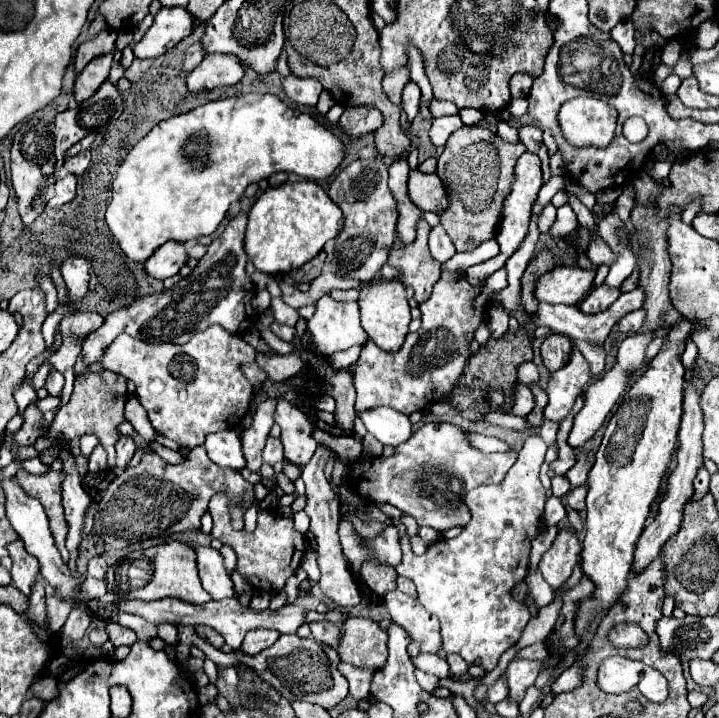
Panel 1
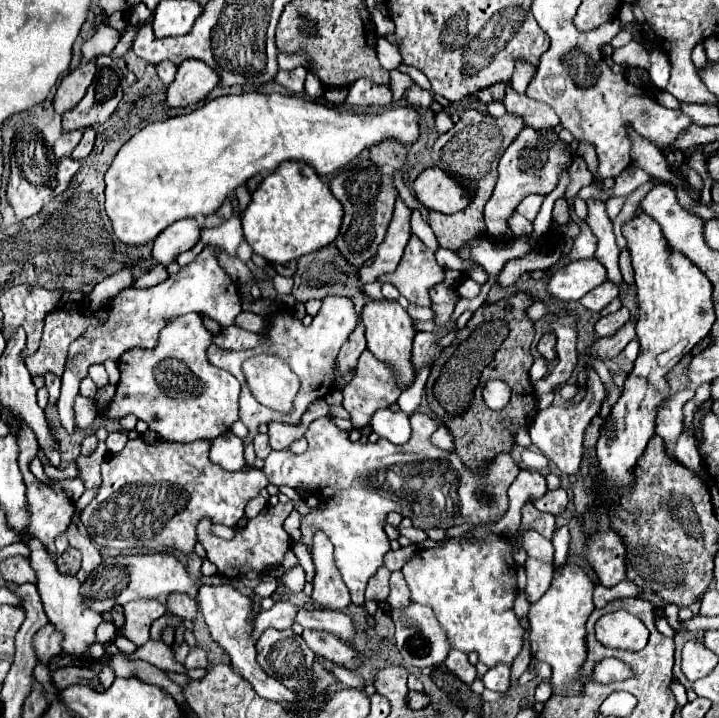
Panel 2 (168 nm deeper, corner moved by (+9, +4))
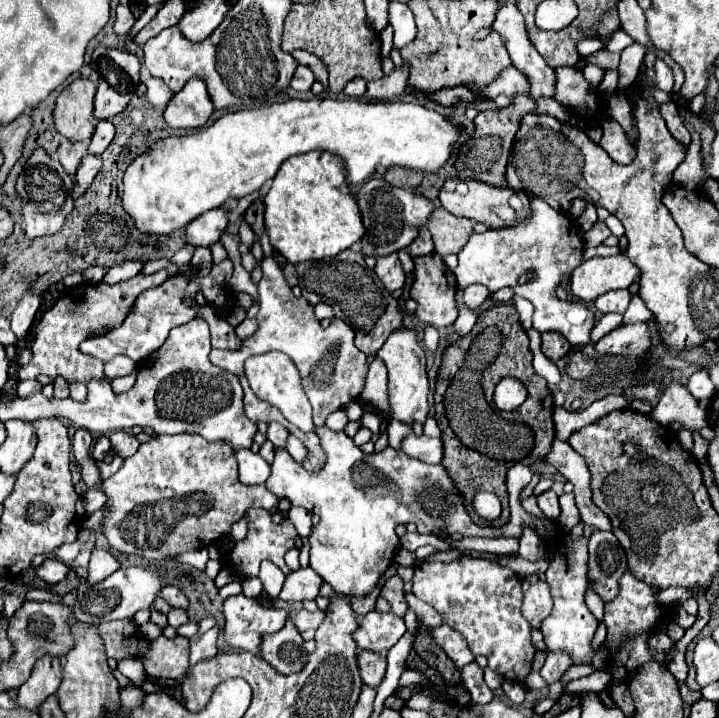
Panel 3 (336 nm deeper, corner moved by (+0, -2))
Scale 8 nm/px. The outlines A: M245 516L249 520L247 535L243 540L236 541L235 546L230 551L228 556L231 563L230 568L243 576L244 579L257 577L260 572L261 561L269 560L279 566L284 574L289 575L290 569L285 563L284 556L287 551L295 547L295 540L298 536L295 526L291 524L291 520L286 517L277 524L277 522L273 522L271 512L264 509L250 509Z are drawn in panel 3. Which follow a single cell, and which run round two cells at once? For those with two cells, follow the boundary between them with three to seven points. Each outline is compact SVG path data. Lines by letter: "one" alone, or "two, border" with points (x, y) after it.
A: one

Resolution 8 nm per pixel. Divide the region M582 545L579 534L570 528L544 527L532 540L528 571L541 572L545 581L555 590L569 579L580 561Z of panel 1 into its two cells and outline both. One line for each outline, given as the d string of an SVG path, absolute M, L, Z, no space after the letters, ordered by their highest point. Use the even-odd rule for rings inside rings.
M554 523L553 526L549 528L544 527L544 531L532 540L528 571L538 571L538 564L541 557L543 557L545 551L551 547L551 544L553 543L553 540L555 540L555 537L557 537L558 532L559 527Z
M559 528L551 547L541 557L538 572L541 572L550 586L558 590L569 579L573 568L580 561L581 549L579 534L573 528Z

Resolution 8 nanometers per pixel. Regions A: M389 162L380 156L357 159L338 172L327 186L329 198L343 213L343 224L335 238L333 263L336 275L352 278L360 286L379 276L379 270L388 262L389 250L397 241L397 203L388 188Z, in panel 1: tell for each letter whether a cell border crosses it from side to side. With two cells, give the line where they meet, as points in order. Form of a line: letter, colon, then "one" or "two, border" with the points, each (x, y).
A: one

